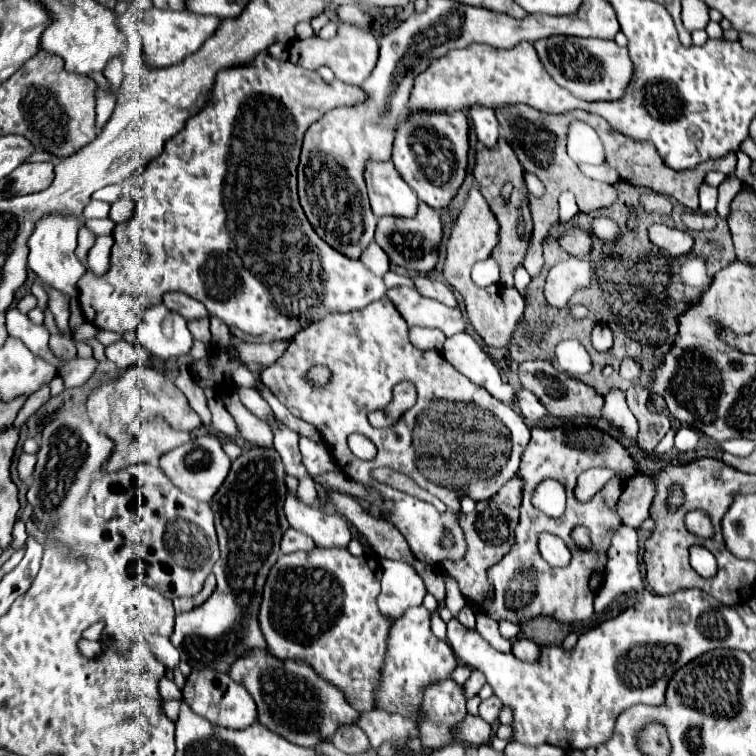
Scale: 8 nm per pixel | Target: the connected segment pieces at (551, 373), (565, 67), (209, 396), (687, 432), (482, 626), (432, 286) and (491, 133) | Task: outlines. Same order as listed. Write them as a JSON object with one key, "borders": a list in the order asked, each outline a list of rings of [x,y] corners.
{"borders":[[[[544,360],[522,362],[522,364],[519,364],[518,376],[520,376],[520,384],[524,388],[528,388],[530,392],[534,392],[538,396],[538,400],[542,400],[544,408],[548,408],[548,412],[552,416],[560,416],[560,418],[578,416],[578,414],[584,414],[584,416],[600,416],[600,410],[604,406],[604,398],[598,396],[594,392],[594,388],[590,388],[582,380],[572,378],[566,372],[556,370],[552,366],[552,362],[544,362]]],[[[550,36],[536,40],[534,48],[546,68],[546,72],[576,98],[598,102],[614,102],[626,94],[626,88],[634,76],[634,64],[628,56],[628,48],[620,48],[614,40],[602,38],[576,38],[576,36]]],[[[204,388],[204,394],[206,394],[206,400],[208,400],[208,408],[212,412],[212,428],[226,434],[226,436],[238,436],[238,430],[236,430],[236,424],[232,418],[226,416],[226,408],[222,404],[222,400],[218,398],[218,394],[212,390],[212,388]]],[[[682,426],[682,428],[676,432],[674,446],[676,446],[678,450],[694,450],[694,448],[698,446],[698,432],[696,432],[694,428]]],[[[476,614],[476,630],[484,636],[484,640],[488,644],[492,644],[496,650],[500,652],[510,652],[512,648],[512,642],[510,640],[504,640],[498,632],[498,622],[492,620],[490,616],[484,616],[484,614]]],[[[414,274],[414,276],[412,276],[412,282],[414,282],[416,290],[422,292],[424,296],[436,298],[436,300],[444,302],[446,306],[452,306],[452,308],[456,306],[456,298],[454,298],[454,294],[452,294],[452,288],[448,288],[446,284],[438,282],[438,280],[430,278],[430,276],[424,276],[424,274]]],[[[474,104],[474,108],[470,108],[470,120],[476,130],[478,140],[484,146],[494,148],[496,140],[498,140],[498,120],[494,116],[494,110],[492,108],[478,108],[478,104]]]]}

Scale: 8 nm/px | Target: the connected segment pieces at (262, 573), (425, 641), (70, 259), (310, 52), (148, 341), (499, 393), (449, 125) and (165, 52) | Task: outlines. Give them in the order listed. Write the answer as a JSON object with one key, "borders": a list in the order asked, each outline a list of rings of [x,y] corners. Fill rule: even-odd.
{"borders":[[[[252,446],[232,462],[228,478],[224,480],[222,488],[216,492],[216,496],[210,502],[220,542],[220,560],[214,566],[218,586],[202,606],[176,616],[176,626],[170,636],[170,642],[180,652],[180,660],[186,662],[192,670],[210,668],[214,672],[228,672],[230,664],[234,664],[238,656],[244,656],[254,648],[266,648],[266,640],[262,638],[262,630],[258,624],[258,608],[262,604],[266,576],[280,556],[282,534],[286,532],[286,528],[290,528],[284,516],[284,500],[288,494],[284,478],[286,472],[280,454],[274,448]]],[[[424,606],[410,608],[402,618],[398,618],[388,636],[388,650],[382,670],[382,686],[378,696],[378,708],[384,708],[388,712],[398,712],[406,718],[414,718],[420,714],[420,702],[422,702],[422,688],[436,682],[450,678],[450,672],[454,670],[456,656],[446,640],[438,640],[430,630],[430,618],[432,612]]],[[[52,214],[36,222],[34,234],[28,240],[30,246],[30,256],[28,256],[28,266],[36,272],[36,276],[50,288],[62,292],[68,298],[74,298],[78,294],[78,280],[86,272],[86,266],[82,260],[76,256],[76,234],[80,228],[80,220],[74,216],[60,216]]],[[[340,24],[336,38],[322,40],[320,36],[312,36],[308,40],[298,40],[298,64],[306,70],[318,70],[320,66],[328,66],[338,80],[350,82],[354,86],[360,86],[370,72],[374,70],[374,64],[378,60],[378,40],[374,34],[352,26],[352,24]]],[[[156,304],[146,310],[138,326],[138,344],[166,360],[166,356],[190,354],[194,338],[180,314],[170,312],[164,304]]],[[[457,333],[446,338],[442,354],[458,372],[474,384],[486,388],[494,398],[512,404],[516,390],[500,378],[500,372],[483,346],[470,334]]],[[[410,112],[396,128],[392,162],[404,182],[434,210],[444,210],[464,182],[468,162],[468,120],[462,112]]],[[[152,8],[148,12],[138,14],[138,32],[142,38],[142,54],[148,66],[172,66],[182,62],[186,56],[200,50],[200,46],[220,28],[222,18],[204,16],[194,12],[172,12]],[[160,36],[160,38],[158,38]]]]}

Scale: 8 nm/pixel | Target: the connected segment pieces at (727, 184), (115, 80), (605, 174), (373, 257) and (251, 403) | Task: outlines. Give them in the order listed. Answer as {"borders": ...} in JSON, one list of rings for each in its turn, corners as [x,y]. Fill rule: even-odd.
{"borders":[[[[728,176],[720,186],[718,186],[718,206],[716,206],[716,212],[726,218],[728,216],[728,204],[730,200],[740,192],[742,188],[742,182],[738,178],[732,178]]],[[[110,60],[110,64],[106,66],[104,76],[108,78],[108,82],[112,86],[112,92],[118,92],[120,82],[122,82],[122,66],[120,66],[120,60]]],[[[579,164],[580,170],[589,178],[600,180],[608,184],[615,184],[620,180],[617,172],[608,168],[607,166],[601,165],[589,165],[589,164]]],[[[372,242],[364,252],[362,252],[362,264],[366,264],[366,268],[370,268],[370,272],[374,272],[376,276],[384,276],[388,272],[388,266],[390,266],[390,260],[386,256],[386,252],[376,244]]],[[[240,388],[238,394],[240,394],[242,404],[244,404],[252,414],[256,414],[258,418],[262,418],[262,420],[265,420],[267,423],[272,422],[272,420],[276,418],[272,410],[270,410],[270,406],[266,404],[266,400],[264,400],[256,390],[252,390],[252,388]]]]}

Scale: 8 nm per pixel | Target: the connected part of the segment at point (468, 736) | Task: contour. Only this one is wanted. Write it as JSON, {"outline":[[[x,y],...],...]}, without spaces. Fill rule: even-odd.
{"outline":[[[466,716],[462,728],[460,728],[460,734],[458,734],[458,740],[460,742],[466,742],[466,744],[486,744],[490,740],[490,732],[492,732],[492,726],[478,718],[478,716]],[[474,720],[474,724],[472,724]],[[474,728],[474,730],[472,730]]]}

